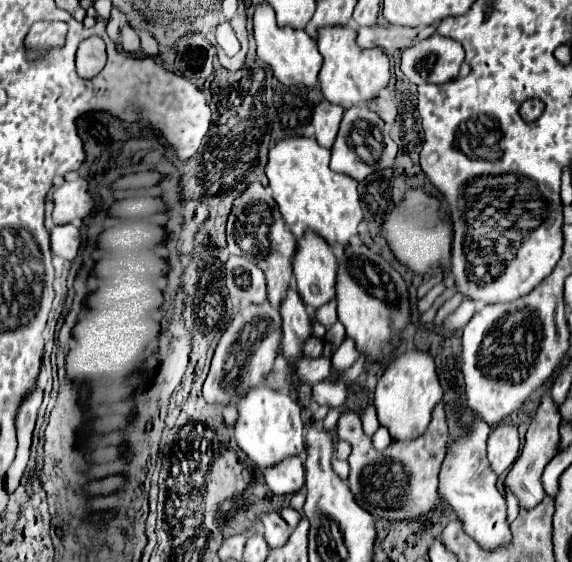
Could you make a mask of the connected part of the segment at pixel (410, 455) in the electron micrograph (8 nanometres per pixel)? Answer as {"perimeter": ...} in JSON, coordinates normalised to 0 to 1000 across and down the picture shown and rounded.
{"perimeter":[[[773,715],[762,722],[755,737],[755,751],[734,779],[706,783],[706,786],[689,783],[671,804],[654,801],[650,783],[633,769],[633,751],[619,733],[594,740],[587,772],[594,783],[612,786],[615,794],[615,808],[608,815],[612,822],[608,861],[626,900],[664,922],[692,925],[692,922],[738,918],[755,900],[769,897],[762,875],[766,840],[780,811],[780,737]]]}

